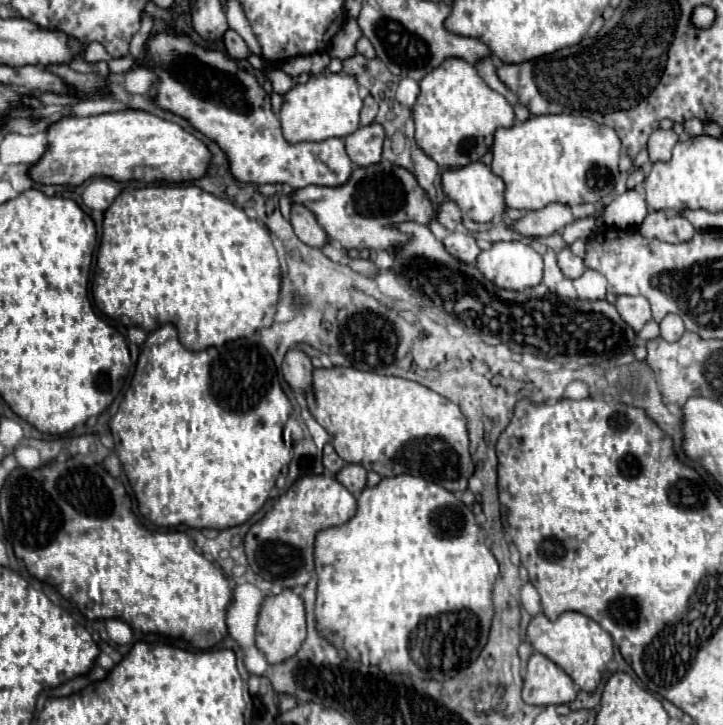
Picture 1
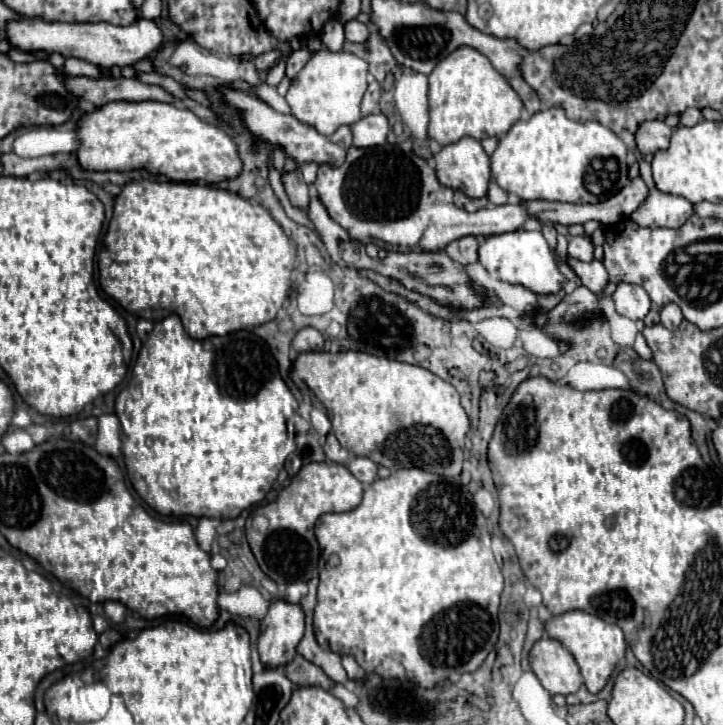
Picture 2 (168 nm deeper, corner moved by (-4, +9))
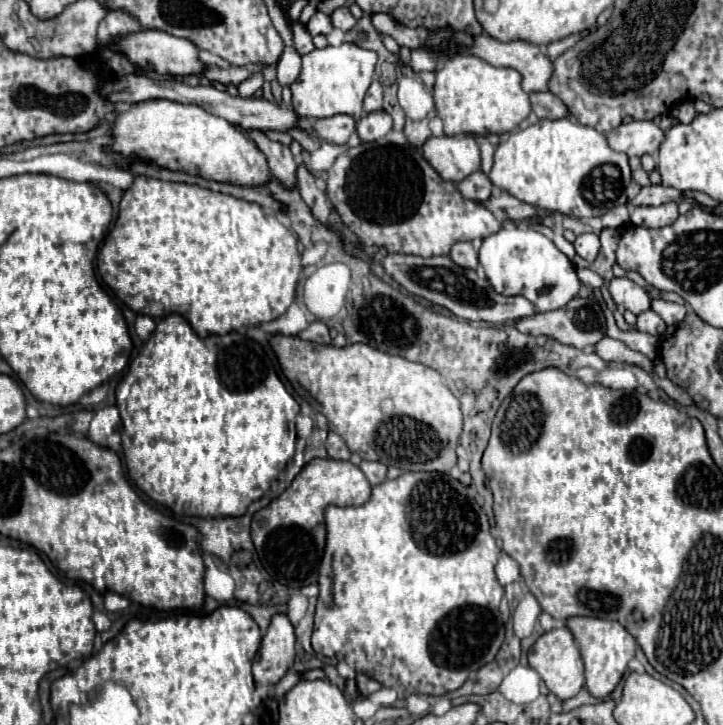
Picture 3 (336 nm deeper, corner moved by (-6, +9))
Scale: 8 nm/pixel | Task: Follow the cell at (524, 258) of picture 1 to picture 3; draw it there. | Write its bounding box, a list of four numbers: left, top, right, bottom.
[479,226,581,312]

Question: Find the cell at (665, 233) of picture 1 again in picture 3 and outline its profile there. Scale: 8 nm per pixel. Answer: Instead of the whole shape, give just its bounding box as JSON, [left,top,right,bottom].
[631,202,679,228]

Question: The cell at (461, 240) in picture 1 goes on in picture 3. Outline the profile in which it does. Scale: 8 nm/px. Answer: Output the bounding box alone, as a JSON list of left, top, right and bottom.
[449,242,479,268]

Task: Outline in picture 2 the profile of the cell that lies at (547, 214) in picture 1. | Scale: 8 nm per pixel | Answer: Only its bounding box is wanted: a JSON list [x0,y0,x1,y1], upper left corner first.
[313,144,531,252]

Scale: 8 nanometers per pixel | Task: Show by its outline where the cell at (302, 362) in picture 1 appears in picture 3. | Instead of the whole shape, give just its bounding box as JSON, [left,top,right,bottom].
[299,320,331,344]

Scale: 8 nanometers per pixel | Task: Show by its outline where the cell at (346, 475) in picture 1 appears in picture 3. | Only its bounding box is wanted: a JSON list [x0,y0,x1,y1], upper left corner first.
[359,462,387,486]

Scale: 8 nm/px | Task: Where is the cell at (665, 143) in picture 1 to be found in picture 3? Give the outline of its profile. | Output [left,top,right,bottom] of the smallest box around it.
[607,122,665,156]

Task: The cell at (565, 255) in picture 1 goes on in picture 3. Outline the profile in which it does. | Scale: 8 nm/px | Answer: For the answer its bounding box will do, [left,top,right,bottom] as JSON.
[573,234,601,262]

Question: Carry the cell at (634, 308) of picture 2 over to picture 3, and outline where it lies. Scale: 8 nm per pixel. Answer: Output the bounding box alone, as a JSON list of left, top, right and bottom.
[609,278,651,314]

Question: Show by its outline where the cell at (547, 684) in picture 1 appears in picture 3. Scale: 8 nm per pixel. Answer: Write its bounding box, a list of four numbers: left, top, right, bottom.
[529,626,585,700]

